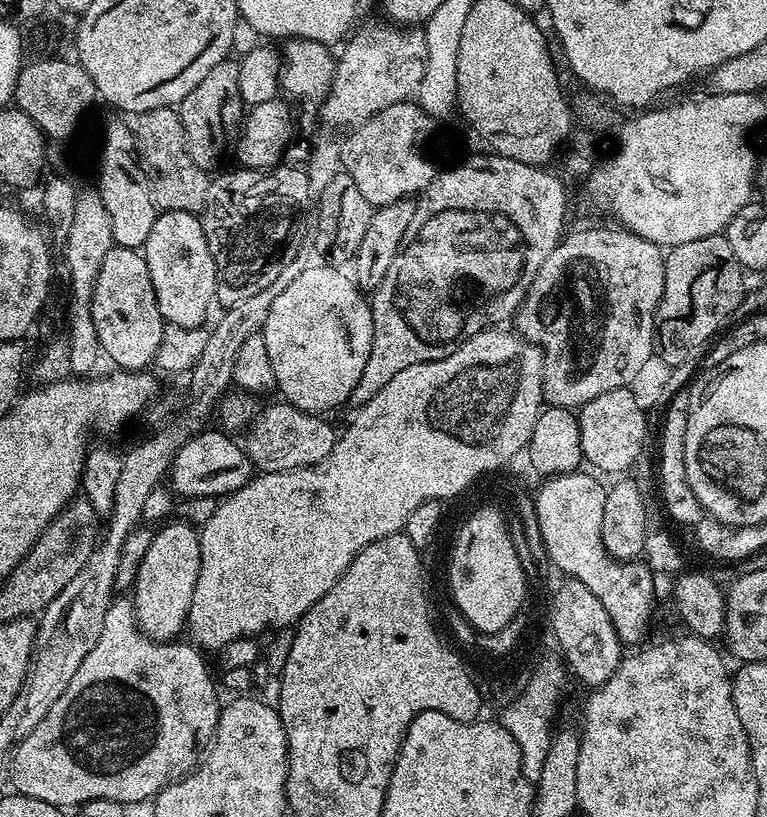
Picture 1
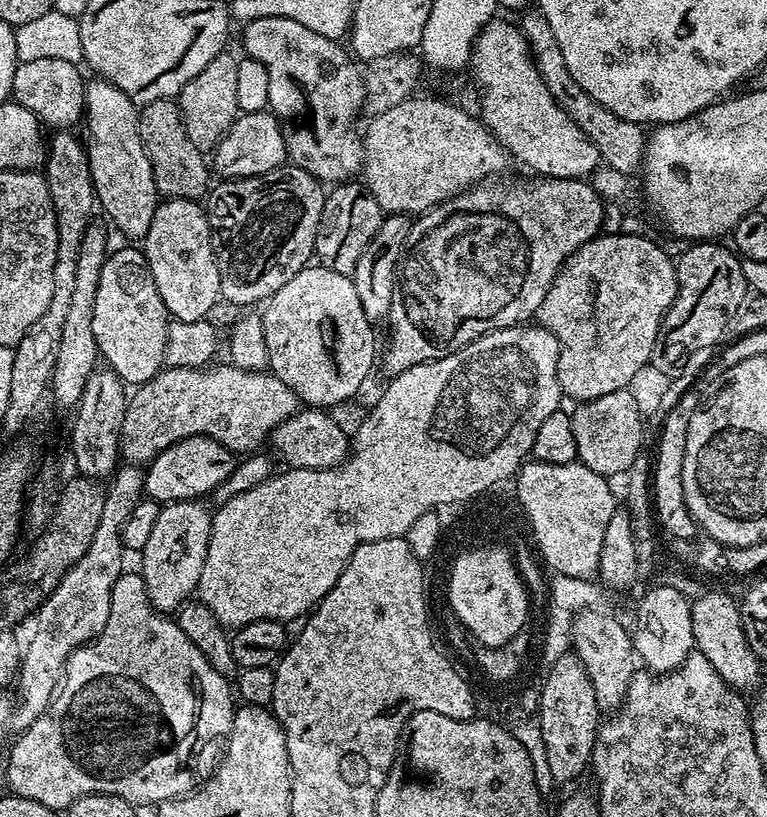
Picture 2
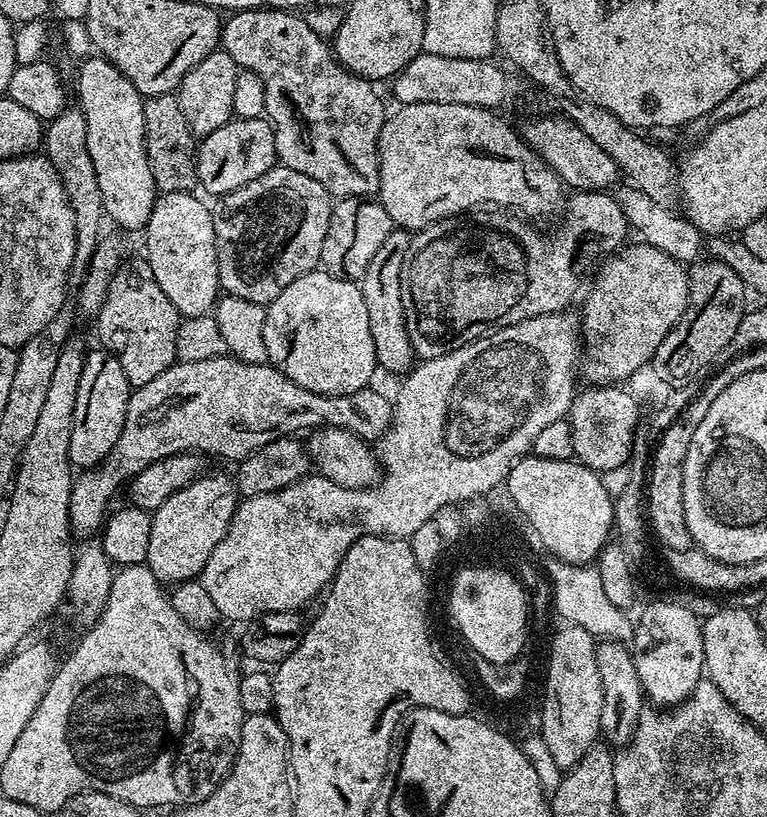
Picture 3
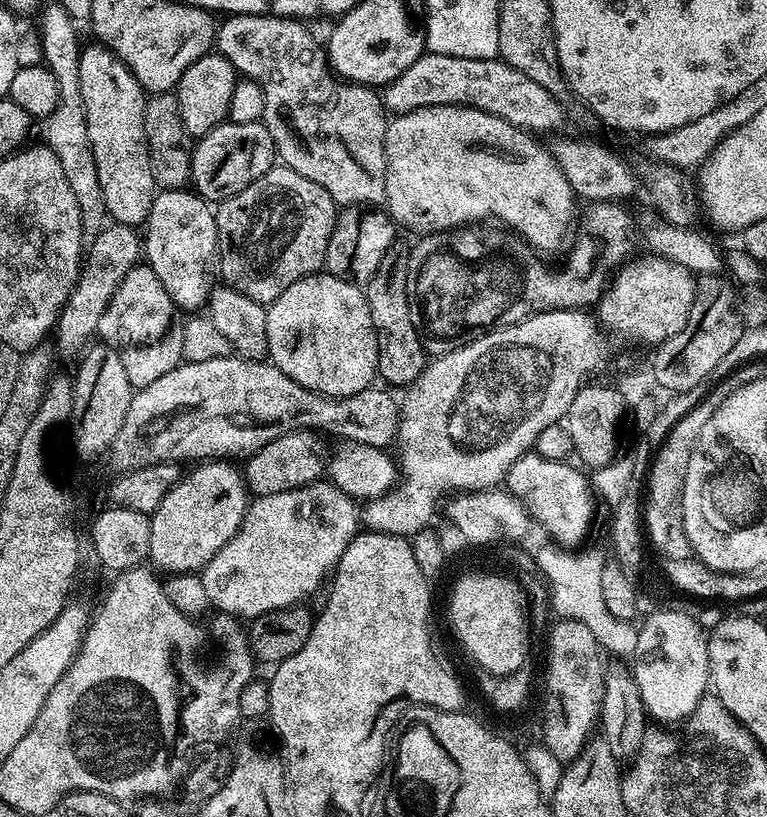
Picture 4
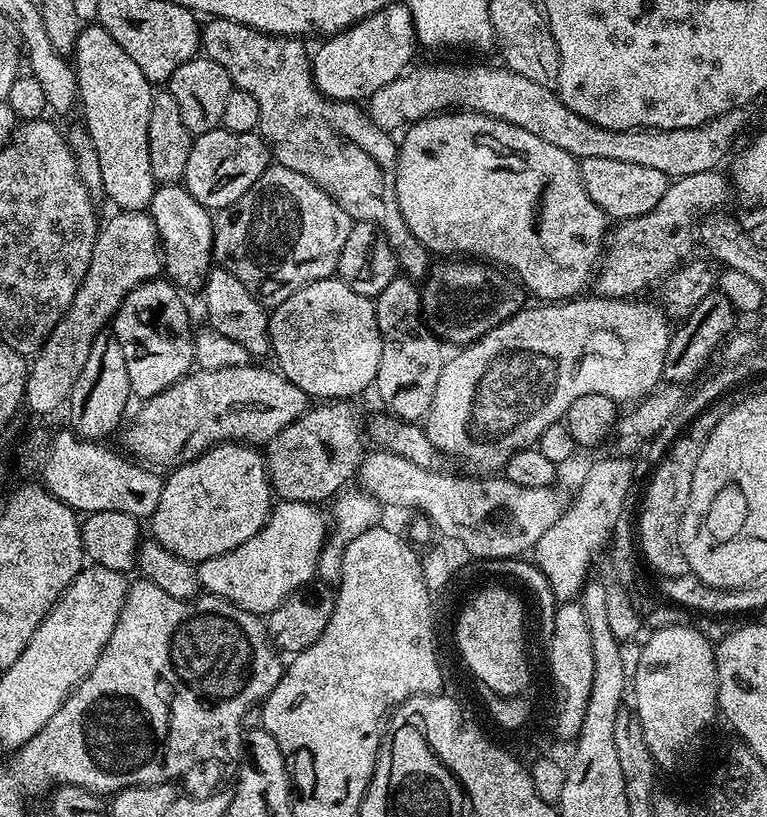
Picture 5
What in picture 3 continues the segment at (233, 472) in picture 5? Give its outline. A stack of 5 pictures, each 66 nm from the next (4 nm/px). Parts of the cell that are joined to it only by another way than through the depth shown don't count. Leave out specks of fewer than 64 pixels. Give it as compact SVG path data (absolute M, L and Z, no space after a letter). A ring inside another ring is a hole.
M201 474L198 479L187 484L185 488L178 488L173 496L164 497L162 506L158 506L152 513L150 550L146 561L148 569L155 574L161 585L175 586L182 583L183 580L195 580L203 573L206 562L210 562L210 554L214 554L214 546L218 546L218 542L222 542L222 538L228 532L228 524L236 512L237 503L236 481L231 475Z

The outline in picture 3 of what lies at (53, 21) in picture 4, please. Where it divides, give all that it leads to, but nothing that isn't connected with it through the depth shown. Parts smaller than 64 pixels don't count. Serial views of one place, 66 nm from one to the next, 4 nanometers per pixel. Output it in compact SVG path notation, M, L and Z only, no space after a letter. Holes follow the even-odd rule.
M69 106L62 114L47 121L42 132L42 148L64 183L70 206L76 215L76 257L70 273L73 281L83 280L88 270L88 260L101 239L100 220L104 216L102 190L98 190L98 174L94 174L94 162L90 162L90 150L86 150L86 118L79 107Z

